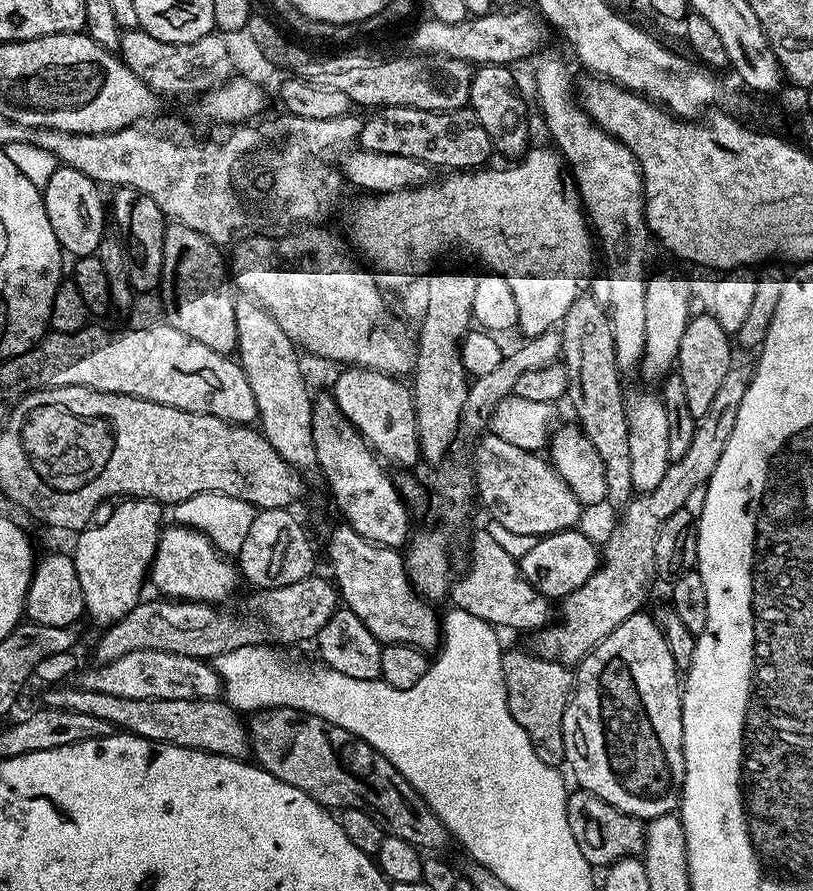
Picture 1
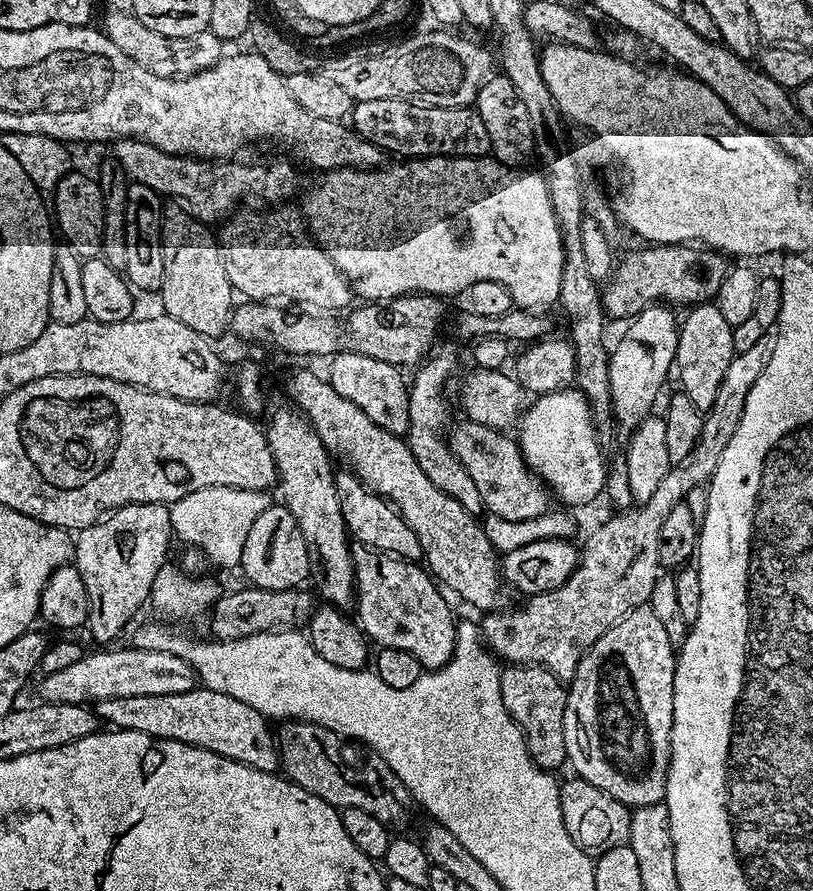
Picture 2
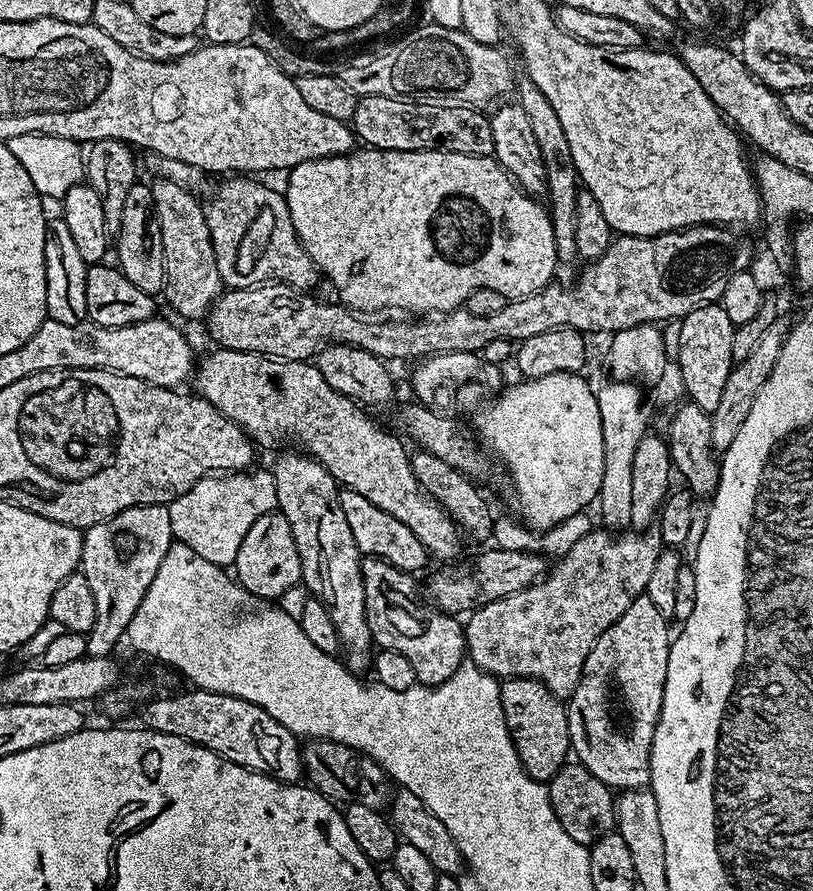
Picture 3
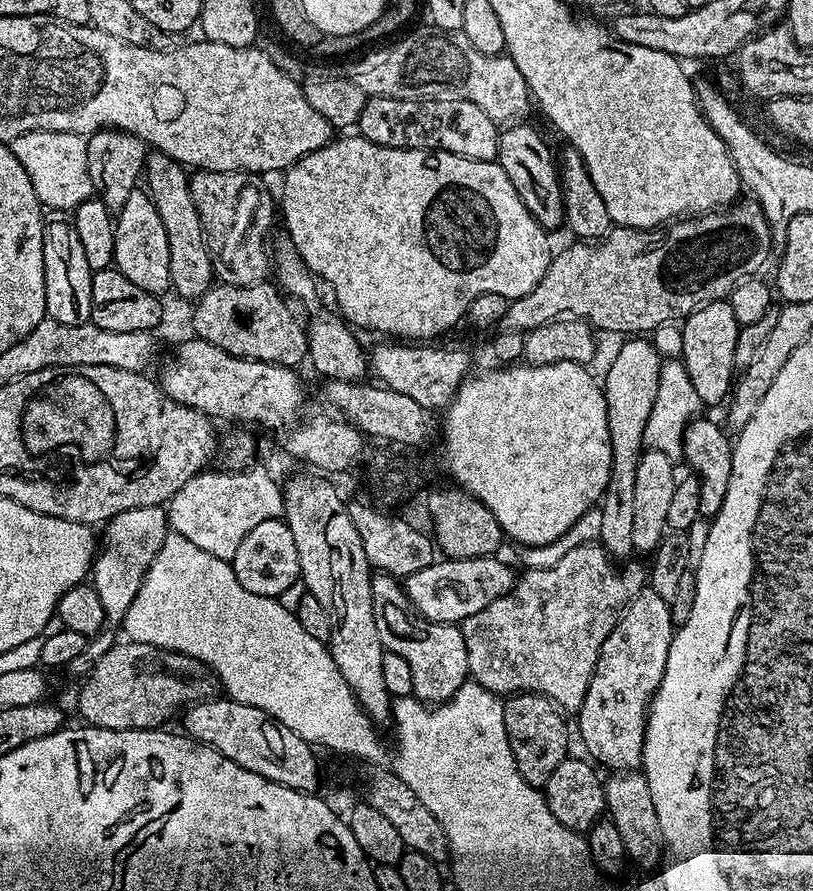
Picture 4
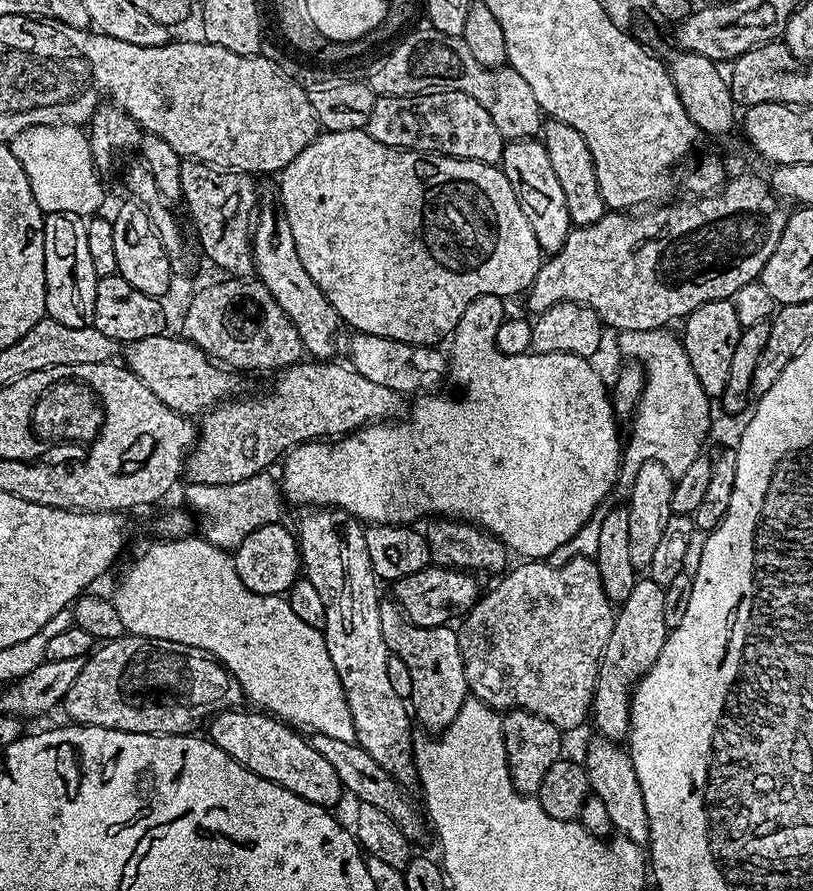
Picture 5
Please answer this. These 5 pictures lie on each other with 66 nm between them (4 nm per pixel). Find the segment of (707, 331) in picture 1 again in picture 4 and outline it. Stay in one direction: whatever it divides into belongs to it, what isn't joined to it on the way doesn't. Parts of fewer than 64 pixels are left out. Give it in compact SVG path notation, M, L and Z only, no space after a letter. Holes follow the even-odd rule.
M727 299L712 300L709 304L704 304L702 307L691 312L683 321L684 333L680 336L680 352L682 363L686 374L690 376L690 382L694 385L694 390L698 394L701 405L708 404L723 405L729 399L732 385L734 383L734 373L736 372L734 364L734 348L738 342L738 336L741 325L734 318L734 312L731 306L728 305Z

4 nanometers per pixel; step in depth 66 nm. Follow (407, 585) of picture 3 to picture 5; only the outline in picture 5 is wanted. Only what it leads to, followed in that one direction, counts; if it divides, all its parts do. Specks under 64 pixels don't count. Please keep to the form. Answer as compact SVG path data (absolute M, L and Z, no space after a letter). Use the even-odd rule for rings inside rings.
M391 598L381 599L378 618L382 618L382 638L389 653L402 658L402 663L410 670L414 686L410 712L415 723L419 727L421 724L428 734L445 732L458 716L458 710L470 699L457 629L452 626L414 626Z

